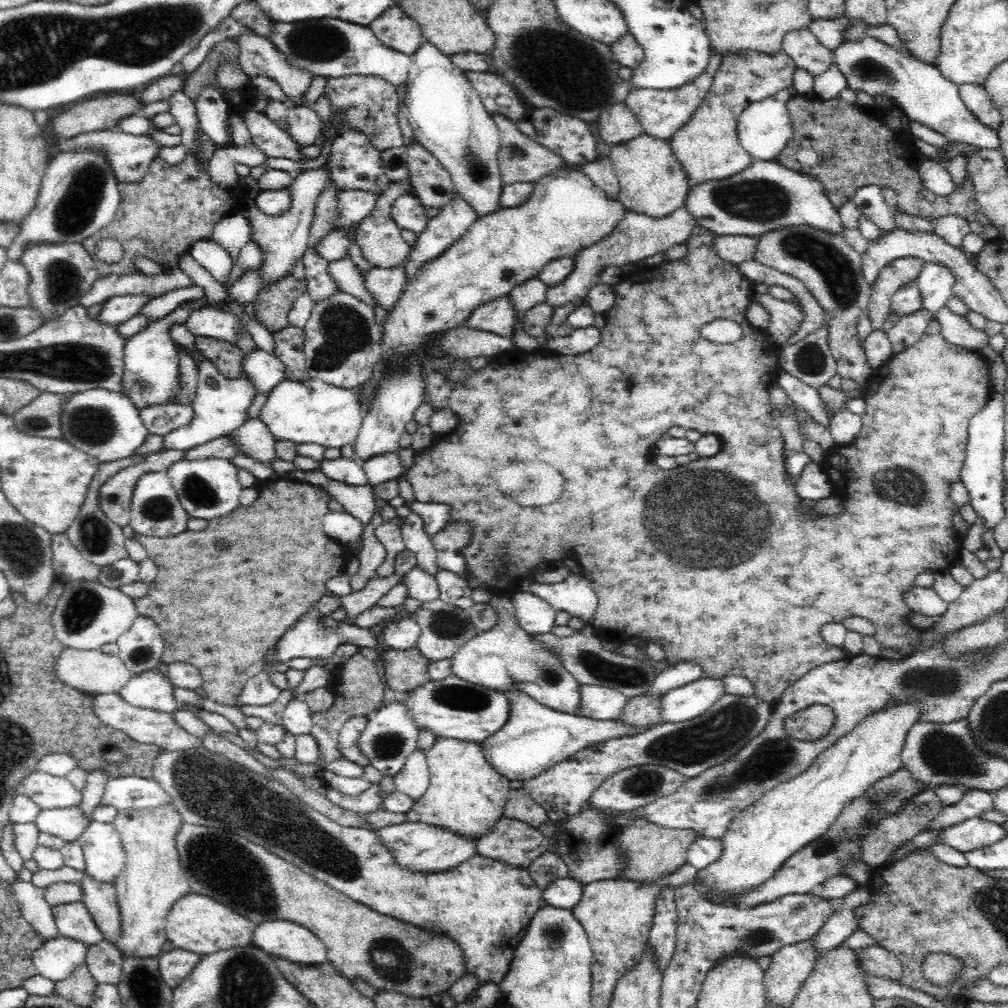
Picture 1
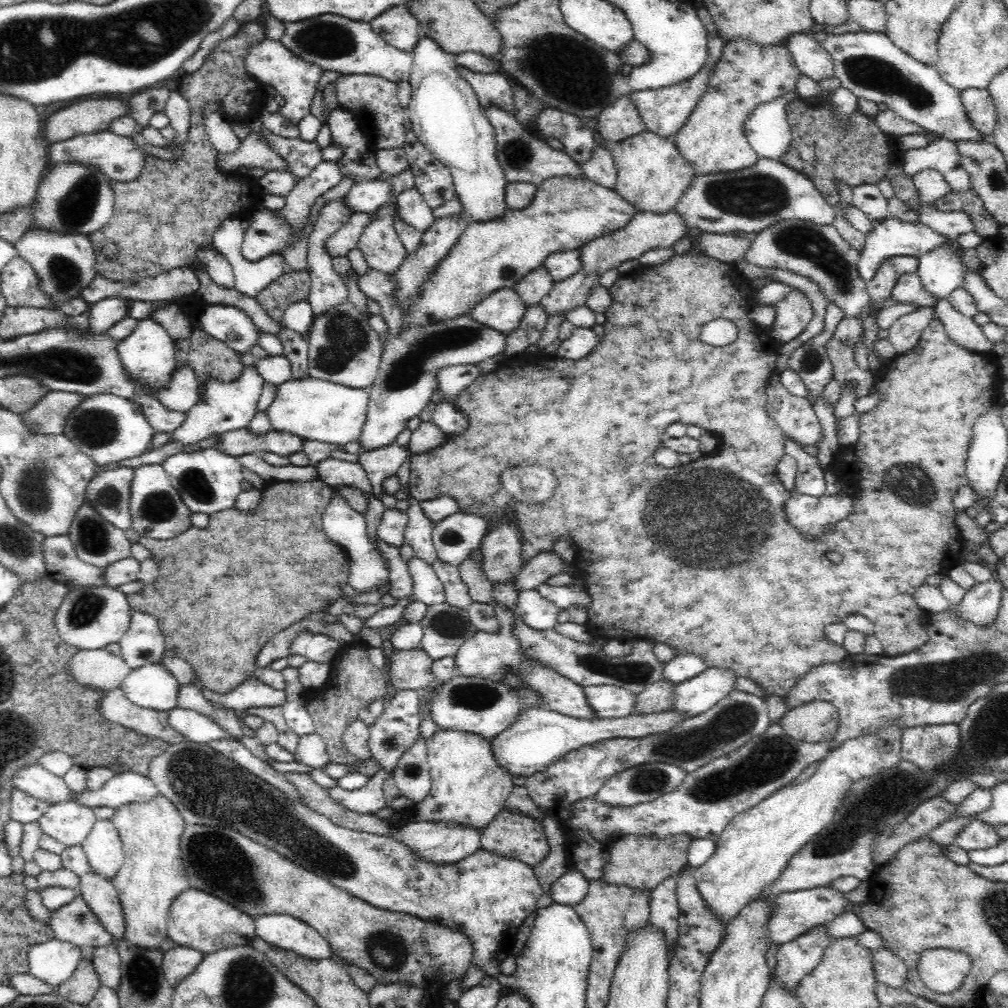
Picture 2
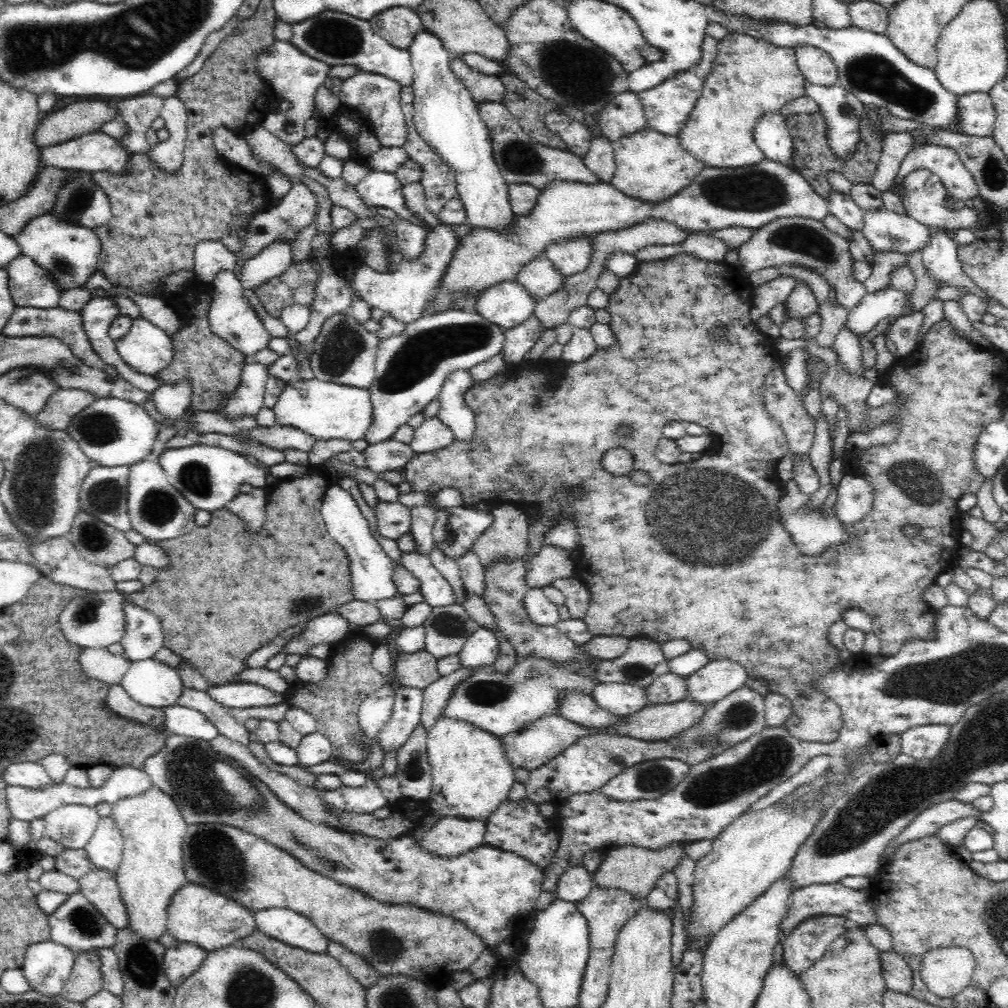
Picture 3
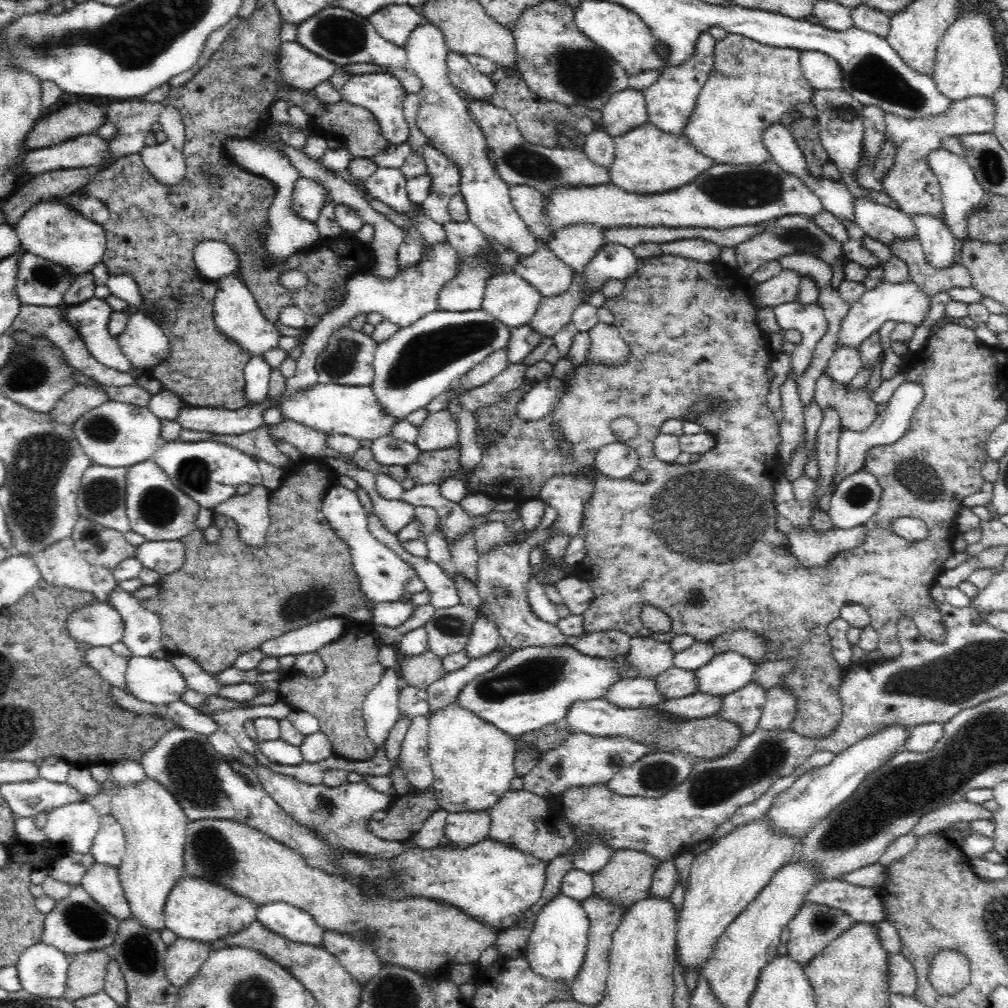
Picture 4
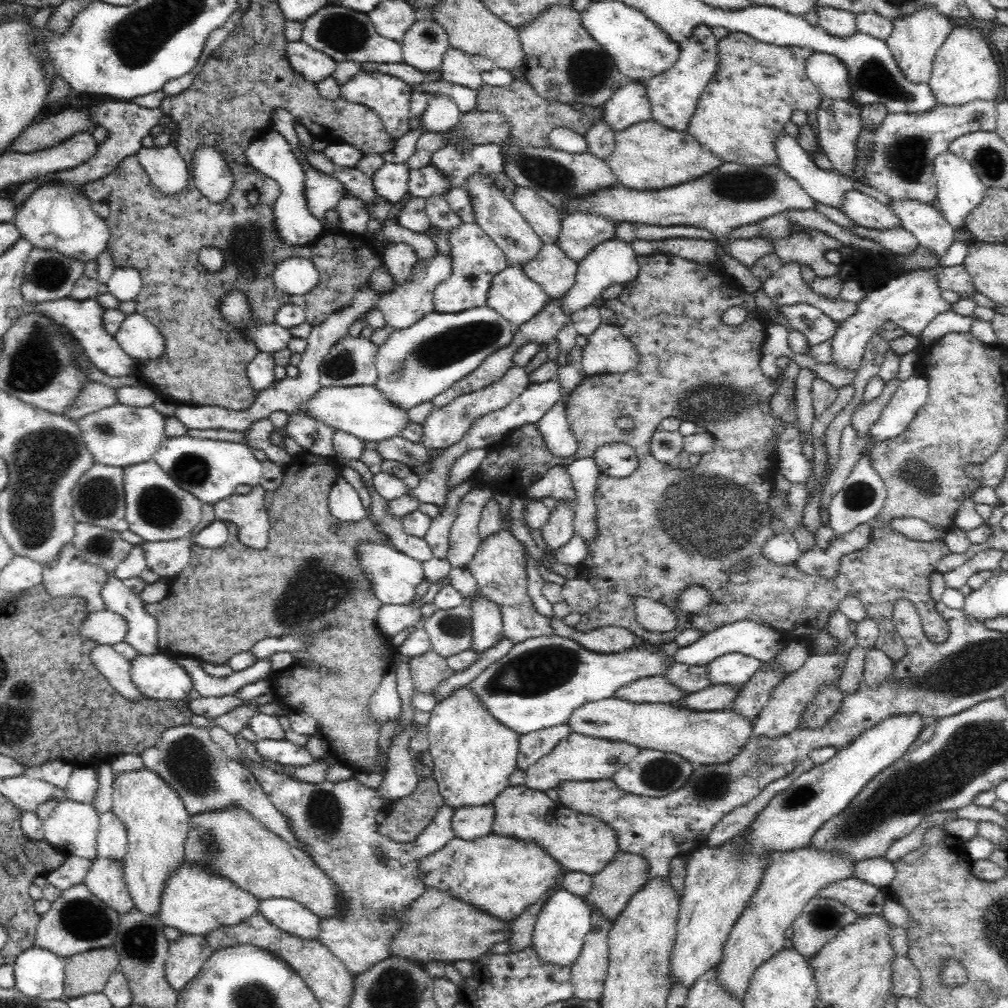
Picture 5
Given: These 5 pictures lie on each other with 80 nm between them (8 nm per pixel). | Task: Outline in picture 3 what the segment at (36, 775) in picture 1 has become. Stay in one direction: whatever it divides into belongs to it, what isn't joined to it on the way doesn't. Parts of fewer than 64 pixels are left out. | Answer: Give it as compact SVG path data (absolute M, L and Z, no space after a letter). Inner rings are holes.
M22 762L14 766L6 766L2 772L2 781L9 786L22 786L38 789L51 784L51 779L39 762Z

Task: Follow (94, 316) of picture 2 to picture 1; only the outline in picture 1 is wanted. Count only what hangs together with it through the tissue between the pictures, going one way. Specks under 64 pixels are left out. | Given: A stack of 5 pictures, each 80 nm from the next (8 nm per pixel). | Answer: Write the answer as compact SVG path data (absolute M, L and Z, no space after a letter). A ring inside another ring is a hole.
M138 295L110 297L103 302L102 309L95 320L103 326L123 324L136 315L149 299L148 296Z

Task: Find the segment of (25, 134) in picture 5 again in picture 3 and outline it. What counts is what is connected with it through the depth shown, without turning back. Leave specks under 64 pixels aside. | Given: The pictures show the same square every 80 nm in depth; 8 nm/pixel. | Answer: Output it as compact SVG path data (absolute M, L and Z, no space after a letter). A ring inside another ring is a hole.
M78 102L78 104L69 104L64 108L44 114L39 120L38 126L34 131L34 146L38 148L49 147L79 137L97 133L104 124L112 122L116 118L116 110L106 104L106 102Z

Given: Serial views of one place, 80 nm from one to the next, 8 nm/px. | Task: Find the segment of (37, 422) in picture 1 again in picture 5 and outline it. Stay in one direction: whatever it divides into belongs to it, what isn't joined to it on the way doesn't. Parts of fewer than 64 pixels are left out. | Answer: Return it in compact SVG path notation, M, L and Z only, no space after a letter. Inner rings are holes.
M90 381L75 398L73 407L65 412L65 417L77 422L87 414L104 407L114 406L116 403L120 403L116 388Z

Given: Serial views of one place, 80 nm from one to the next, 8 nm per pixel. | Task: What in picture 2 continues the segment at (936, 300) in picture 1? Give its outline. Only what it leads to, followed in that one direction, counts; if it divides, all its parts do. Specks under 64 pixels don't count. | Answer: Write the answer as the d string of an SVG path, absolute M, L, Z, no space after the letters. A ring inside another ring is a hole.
M948 241L918 257L918 262L916 273L928 294L944 299L963 286L964 266Z

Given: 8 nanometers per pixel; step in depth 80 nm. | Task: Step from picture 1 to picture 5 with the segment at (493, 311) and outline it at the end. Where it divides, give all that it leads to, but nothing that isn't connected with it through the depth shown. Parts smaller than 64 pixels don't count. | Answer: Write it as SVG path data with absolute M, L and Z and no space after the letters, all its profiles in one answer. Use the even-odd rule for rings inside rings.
M509 264L492 279L487 306L518 328L542 312L551 300L522 267Z

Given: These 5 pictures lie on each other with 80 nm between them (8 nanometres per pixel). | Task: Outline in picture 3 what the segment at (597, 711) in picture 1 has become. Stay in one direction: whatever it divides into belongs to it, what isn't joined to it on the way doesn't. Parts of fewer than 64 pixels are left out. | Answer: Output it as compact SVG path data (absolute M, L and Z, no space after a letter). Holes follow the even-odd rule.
M624 682L600 683L591 694L598 706L613 714L626 714L641 711L648 706L647 686L640 688L636 684Z

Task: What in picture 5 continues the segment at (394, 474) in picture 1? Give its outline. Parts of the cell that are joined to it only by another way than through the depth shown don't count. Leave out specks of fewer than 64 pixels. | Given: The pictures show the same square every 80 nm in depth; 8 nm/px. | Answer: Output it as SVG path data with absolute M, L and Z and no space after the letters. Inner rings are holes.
M401 436L381 441L377 451L383 460L394 460L414 468L430 462L430 449Z

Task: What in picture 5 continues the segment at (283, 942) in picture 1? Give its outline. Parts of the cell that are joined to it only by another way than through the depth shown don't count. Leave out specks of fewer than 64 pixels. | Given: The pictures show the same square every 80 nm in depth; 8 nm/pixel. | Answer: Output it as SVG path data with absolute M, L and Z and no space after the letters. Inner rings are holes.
M285 896L260 900L258 911L288 934L298 938L318 939L321 919L297 900Z

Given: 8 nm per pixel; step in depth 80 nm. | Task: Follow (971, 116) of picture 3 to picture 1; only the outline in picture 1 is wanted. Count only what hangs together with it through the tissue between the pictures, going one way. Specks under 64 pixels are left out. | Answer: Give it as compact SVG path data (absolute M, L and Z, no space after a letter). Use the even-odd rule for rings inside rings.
M967 85L959 86L959 95L962 96L963 103L966 108L972 112L972 115L984 125L984 127L997 130L1002 122L1002 117L998 109L992 103L990 96L986 93L986 89L982 85Z

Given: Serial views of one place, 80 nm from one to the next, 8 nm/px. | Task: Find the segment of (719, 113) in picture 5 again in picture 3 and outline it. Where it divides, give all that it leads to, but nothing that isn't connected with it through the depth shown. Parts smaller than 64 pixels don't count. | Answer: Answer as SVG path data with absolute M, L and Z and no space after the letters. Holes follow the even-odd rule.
M729 32L717 41L713 70L703 84L700 98L690 113L684 128L679 132L680 144L701 160L706 167L740 168L760 162L765 158L762 149L754 140L754 125L762 115L778 113L790 100L806 97L807 80L797 65L795 48L782 48L756 40L742 33Z

